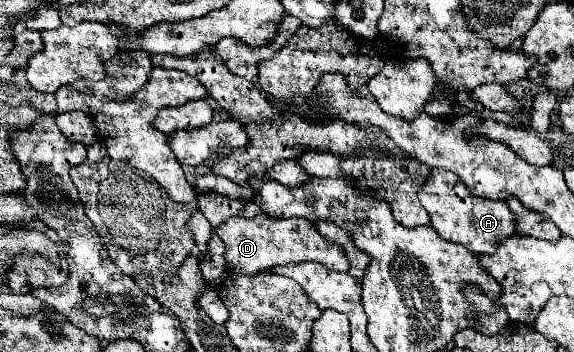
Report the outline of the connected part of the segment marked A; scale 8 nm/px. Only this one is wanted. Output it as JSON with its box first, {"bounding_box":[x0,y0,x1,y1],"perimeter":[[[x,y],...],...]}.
{"bounding_box":[418,170,518,256],"perimeter":[[[432,170],[428,182],[418,192],[418,198],[430,216],[432,228],[442,236],[442,240],[458,242],[476,256],[494,254],[502,240],[518,234],[514,212],[508,208],[504,200],[488,200],[472,196],[470,190],[462,184],[462,180],[454,176],[454,172]]]}

